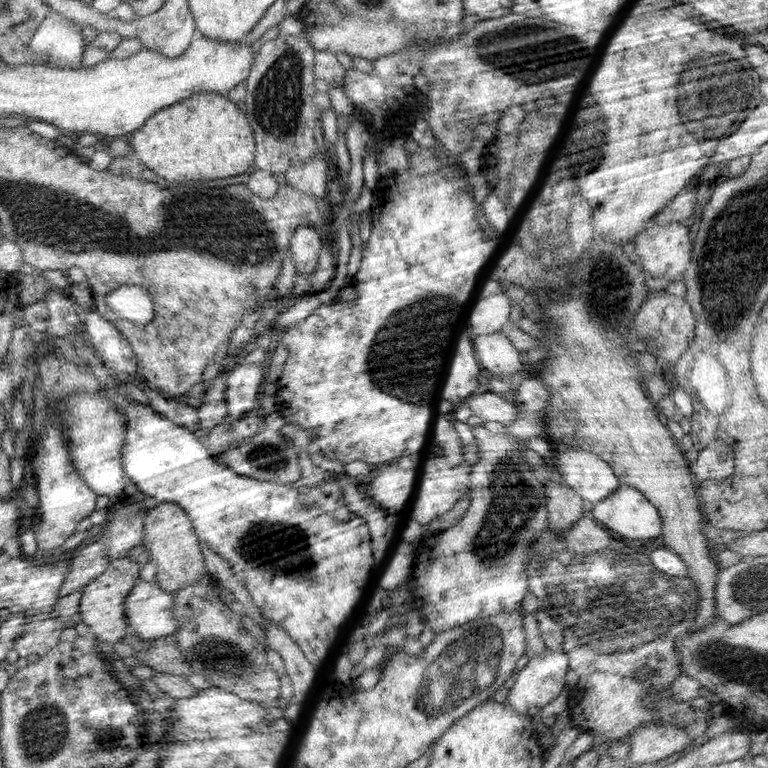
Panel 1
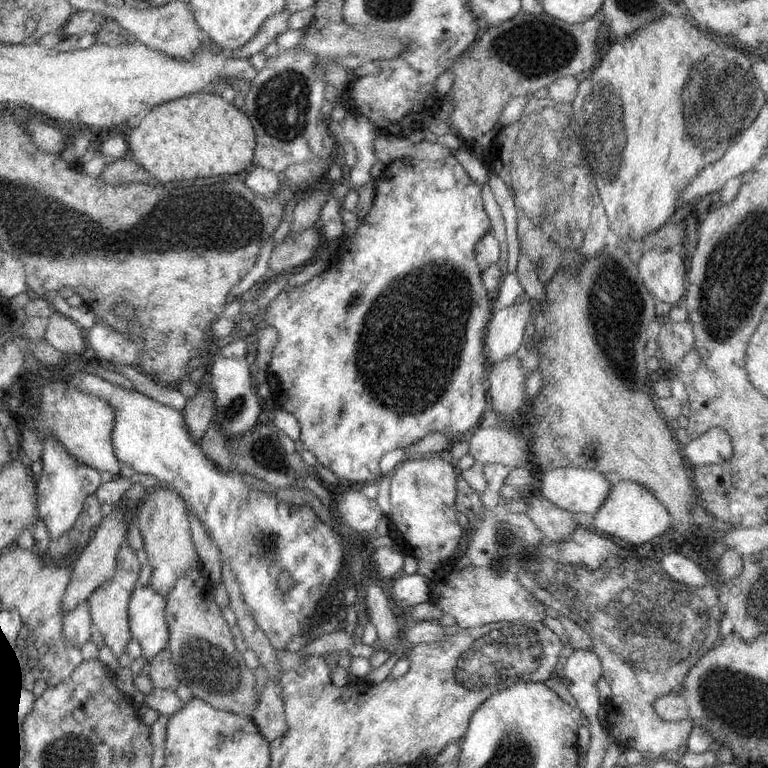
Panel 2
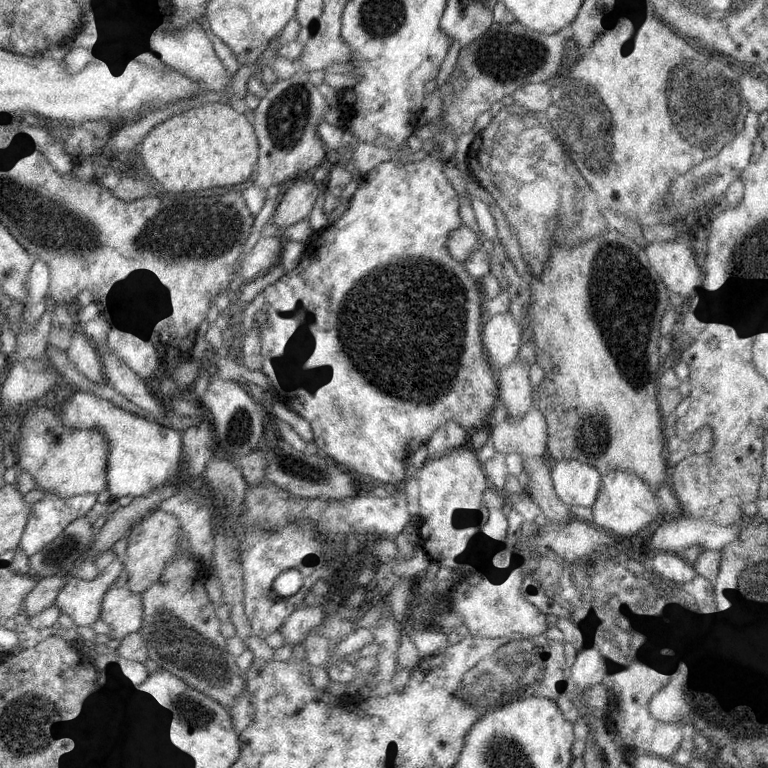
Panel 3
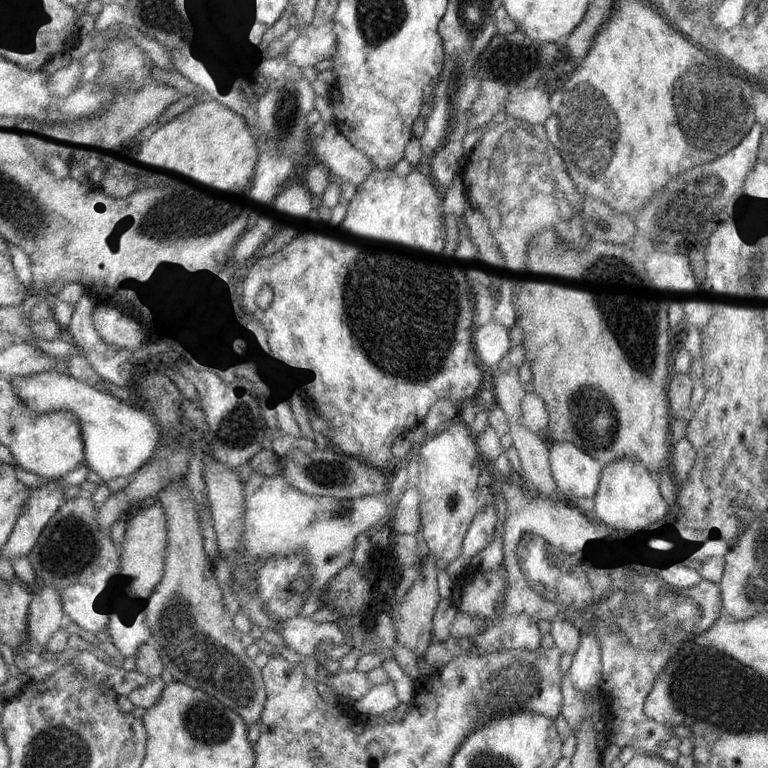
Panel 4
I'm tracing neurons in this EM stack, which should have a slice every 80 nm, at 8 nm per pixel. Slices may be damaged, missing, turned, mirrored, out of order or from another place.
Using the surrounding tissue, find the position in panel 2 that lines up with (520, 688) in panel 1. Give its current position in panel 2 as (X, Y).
(563, 683)

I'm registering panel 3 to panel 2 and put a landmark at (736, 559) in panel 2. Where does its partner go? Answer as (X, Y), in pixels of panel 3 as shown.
(721, 553)

